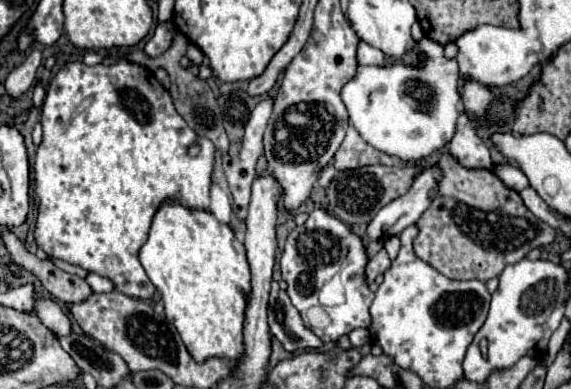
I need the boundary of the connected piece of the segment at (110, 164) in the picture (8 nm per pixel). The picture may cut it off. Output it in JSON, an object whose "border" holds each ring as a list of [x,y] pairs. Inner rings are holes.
{"border":[[[119,60],[109,66],[87,66],[83,62],[65,64],[47,88],[41,124],[43,140],[37,146],[33,166],[35,196],[39,198],[37,224],[33,232],[37,246],[49,256],[111,278],[115,288],[127,296],[141,300],[151,298],[155,286],[139,264],[139,246],[147,240],[151,218],[163,200],[177,198],[187,208],[209,208],[209,188],[215,162],[213,142],[209,138],[199,138],[187,126],[187,122],[175,112],[169,92],[157,82],[151,70],[129,60]],[[193,142],[199,142],[201,148],[195,158],[187,154],[187,148]]]}

